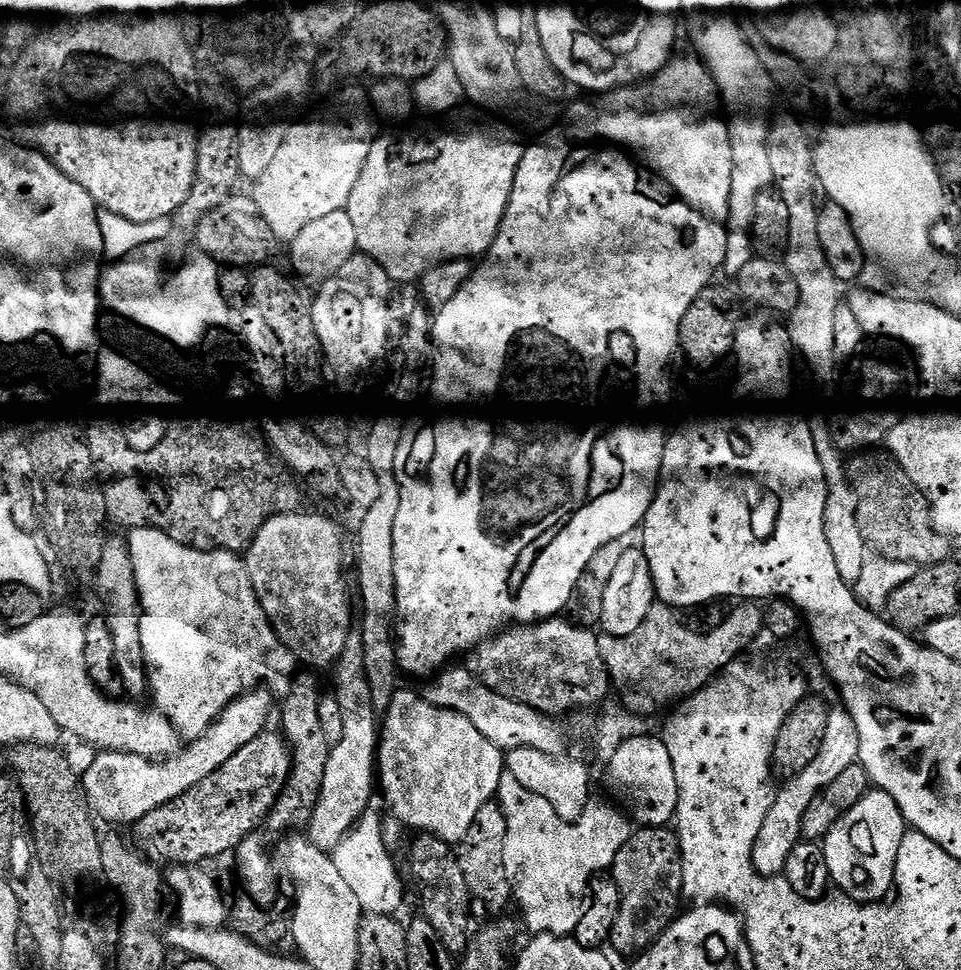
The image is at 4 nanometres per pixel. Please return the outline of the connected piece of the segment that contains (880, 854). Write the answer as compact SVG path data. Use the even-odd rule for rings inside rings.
M869 790L844 817L828 831L828 837L822 842L826 854L826 866L832 875L832 884L843 895L850 897L857 904L878 904L887 901L893 895L894 885L898 880L898 865L902 859L900 847L904 844L906 821L898 810L894 798L879 790Z

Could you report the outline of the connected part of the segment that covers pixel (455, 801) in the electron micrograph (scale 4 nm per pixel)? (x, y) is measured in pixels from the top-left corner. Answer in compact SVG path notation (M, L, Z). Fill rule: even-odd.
M396 691L387 712L383 713L382 723L378 729L380 733L380 740L376 749L378 788L379 791L380 788L384 791L384 800L388 803L389 810L392 811L389 812L391 819L398 821L405 829L413 828L413 833L436 836L437 839L444 841L449 846L459 845L460 841L466 838L466 834L474 826L474 822L478 818L478 810L482 810L482 806L493 803L500 780L506 774L505 753L498 746L494 746L494 742L482 738L482 734L478 734L478 730L474 730L474 722L470 722L462 714L446 712L442 708L429 704L427 699L422 698L421 693L419 696L416 692Z

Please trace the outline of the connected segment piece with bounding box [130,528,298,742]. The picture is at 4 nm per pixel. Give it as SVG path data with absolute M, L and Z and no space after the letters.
M134 528L130 532L132 557L136 562L148 560L148 598L146 594L146 651L148 665L148 686L150 696L156 699L155 707L159 715L165 716L185 741L199 740L220 715L240 696L263 686L268 690L287 689L293 676L298 672L298 661L288 647L277 638L272 623L266 618L262 606L258 602L258 594L254 594L254 586L250 582L250 574L244 568L244 561L235 552L198 552L192 548L184 548L174 542L166 534L153 528Z

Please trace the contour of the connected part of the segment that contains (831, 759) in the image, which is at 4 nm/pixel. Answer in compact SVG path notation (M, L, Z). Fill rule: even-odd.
M833 707L828 713L828 725L826 726L826 738L822 738L822 750L802 774L798 774L792 780L787 781L777 791L774 806L770 806L770 814L766 814L766 822L762 822L762 830L754 842L752 861L754 870L759 876L776 878L783 873L786 866L786 858L802 842L802 818L806 818L806 810L810 810L810 804L814 798L818 798L839 778L850 766L860 759L860 747L858 746L858 730L854 726L854 720L843 707Z

